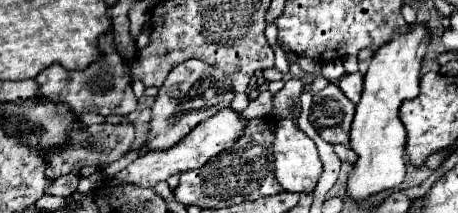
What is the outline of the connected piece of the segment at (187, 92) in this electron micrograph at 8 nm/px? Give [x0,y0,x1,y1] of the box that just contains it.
[146,59,234,151]

